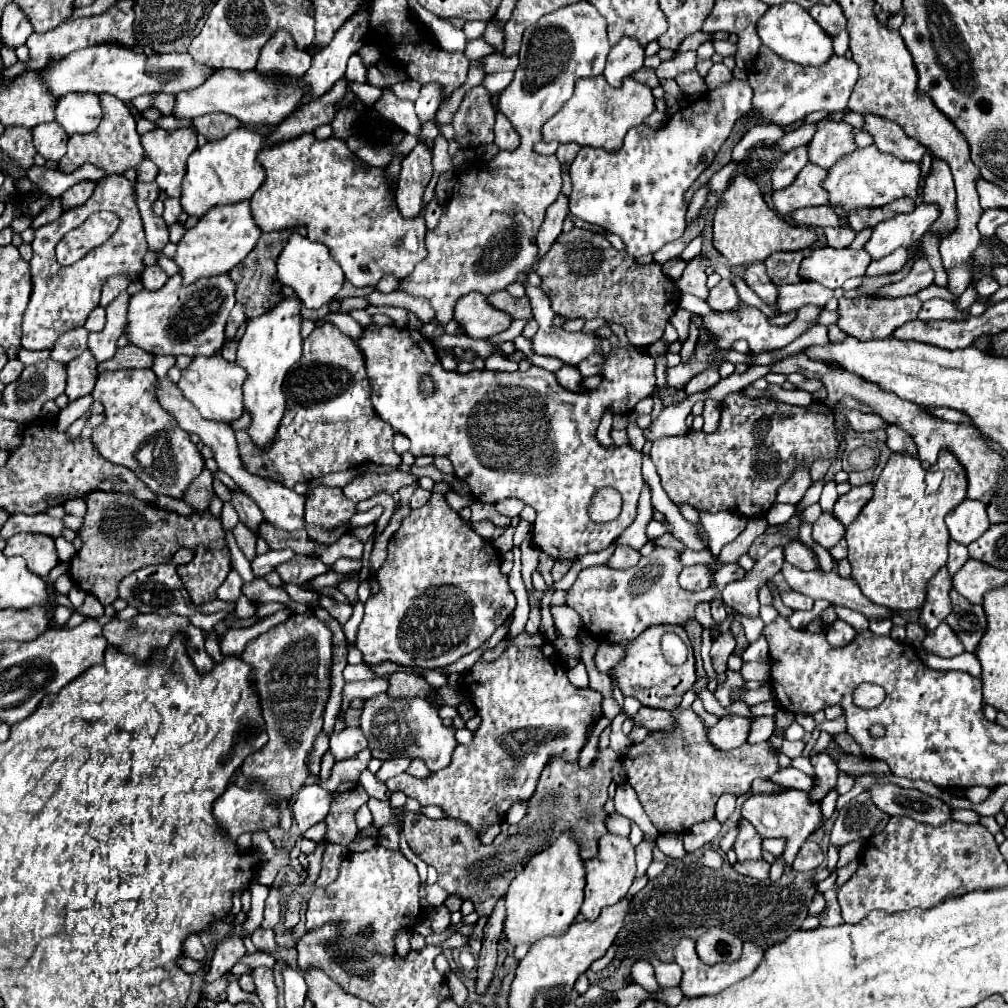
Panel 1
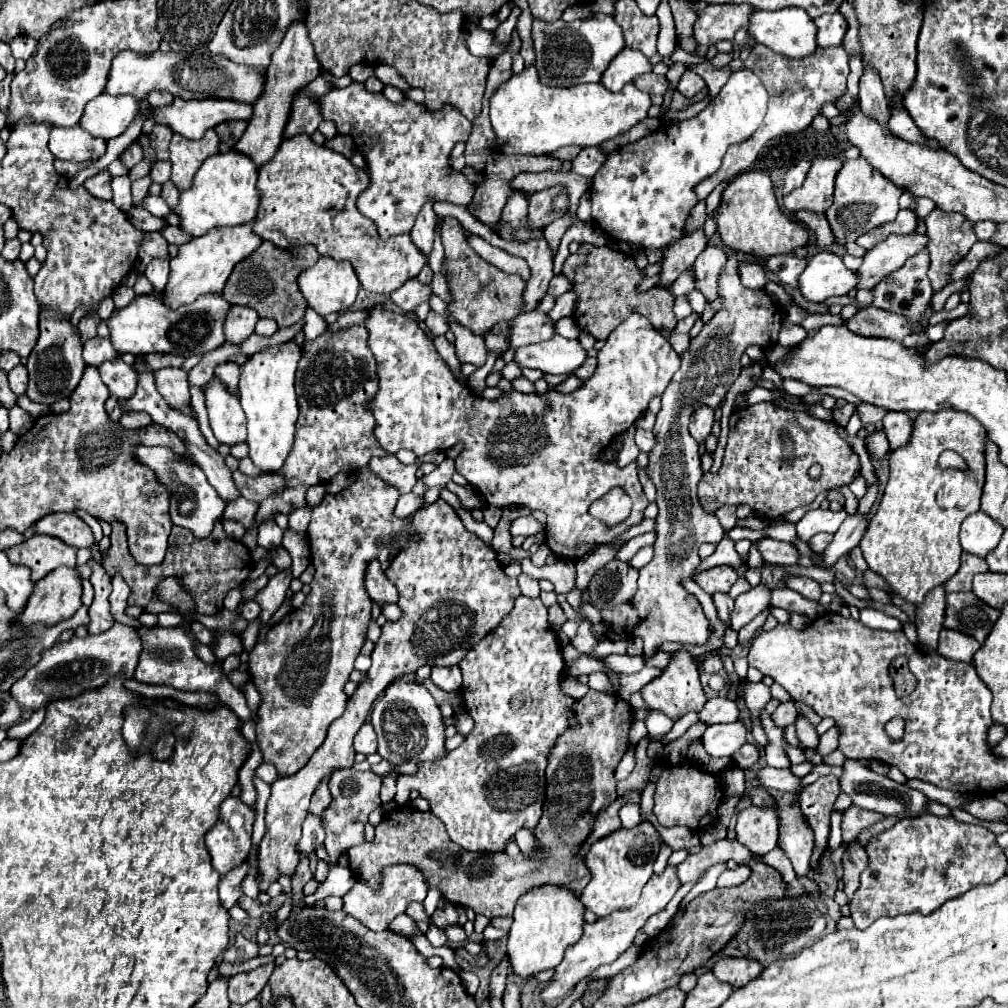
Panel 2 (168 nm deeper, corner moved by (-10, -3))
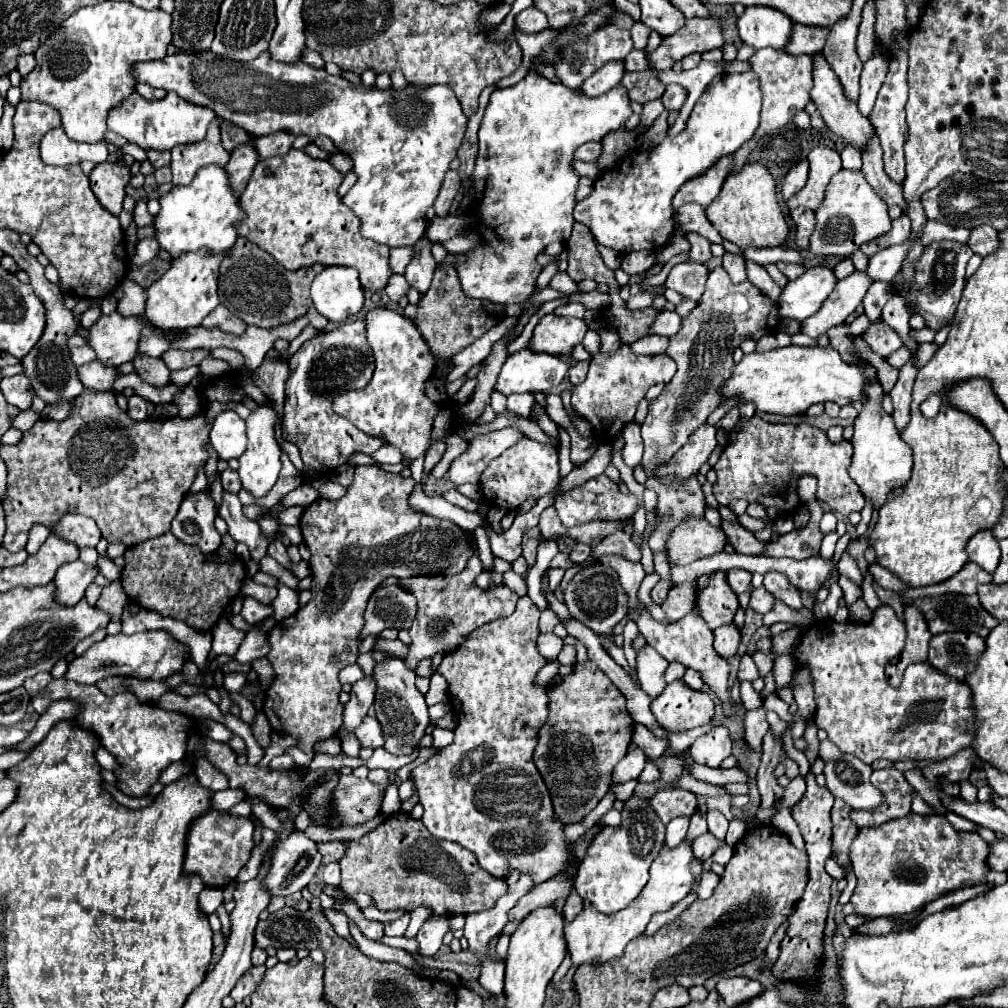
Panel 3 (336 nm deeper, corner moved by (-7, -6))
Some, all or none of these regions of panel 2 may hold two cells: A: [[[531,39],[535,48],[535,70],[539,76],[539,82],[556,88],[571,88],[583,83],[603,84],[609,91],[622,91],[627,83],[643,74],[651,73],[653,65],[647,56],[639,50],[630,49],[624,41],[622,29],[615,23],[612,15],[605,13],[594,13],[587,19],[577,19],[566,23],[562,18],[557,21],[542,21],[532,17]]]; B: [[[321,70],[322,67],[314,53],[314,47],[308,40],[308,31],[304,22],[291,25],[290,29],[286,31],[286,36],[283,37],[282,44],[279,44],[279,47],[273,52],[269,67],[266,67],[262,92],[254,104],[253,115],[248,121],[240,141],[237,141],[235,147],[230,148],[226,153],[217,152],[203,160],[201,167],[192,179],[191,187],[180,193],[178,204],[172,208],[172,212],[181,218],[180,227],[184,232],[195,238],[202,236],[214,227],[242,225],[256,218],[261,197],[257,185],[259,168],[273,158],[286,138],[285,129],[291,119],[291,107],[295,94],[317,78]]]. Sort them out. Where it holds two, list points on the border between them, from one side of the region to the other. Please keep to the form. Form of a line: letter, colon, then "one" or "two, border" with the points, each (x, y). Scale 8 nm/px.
A: two, border (625, 45), (606, 67), (601, 81)
B: two, border (234, 148), (244, 152), (258, 168)

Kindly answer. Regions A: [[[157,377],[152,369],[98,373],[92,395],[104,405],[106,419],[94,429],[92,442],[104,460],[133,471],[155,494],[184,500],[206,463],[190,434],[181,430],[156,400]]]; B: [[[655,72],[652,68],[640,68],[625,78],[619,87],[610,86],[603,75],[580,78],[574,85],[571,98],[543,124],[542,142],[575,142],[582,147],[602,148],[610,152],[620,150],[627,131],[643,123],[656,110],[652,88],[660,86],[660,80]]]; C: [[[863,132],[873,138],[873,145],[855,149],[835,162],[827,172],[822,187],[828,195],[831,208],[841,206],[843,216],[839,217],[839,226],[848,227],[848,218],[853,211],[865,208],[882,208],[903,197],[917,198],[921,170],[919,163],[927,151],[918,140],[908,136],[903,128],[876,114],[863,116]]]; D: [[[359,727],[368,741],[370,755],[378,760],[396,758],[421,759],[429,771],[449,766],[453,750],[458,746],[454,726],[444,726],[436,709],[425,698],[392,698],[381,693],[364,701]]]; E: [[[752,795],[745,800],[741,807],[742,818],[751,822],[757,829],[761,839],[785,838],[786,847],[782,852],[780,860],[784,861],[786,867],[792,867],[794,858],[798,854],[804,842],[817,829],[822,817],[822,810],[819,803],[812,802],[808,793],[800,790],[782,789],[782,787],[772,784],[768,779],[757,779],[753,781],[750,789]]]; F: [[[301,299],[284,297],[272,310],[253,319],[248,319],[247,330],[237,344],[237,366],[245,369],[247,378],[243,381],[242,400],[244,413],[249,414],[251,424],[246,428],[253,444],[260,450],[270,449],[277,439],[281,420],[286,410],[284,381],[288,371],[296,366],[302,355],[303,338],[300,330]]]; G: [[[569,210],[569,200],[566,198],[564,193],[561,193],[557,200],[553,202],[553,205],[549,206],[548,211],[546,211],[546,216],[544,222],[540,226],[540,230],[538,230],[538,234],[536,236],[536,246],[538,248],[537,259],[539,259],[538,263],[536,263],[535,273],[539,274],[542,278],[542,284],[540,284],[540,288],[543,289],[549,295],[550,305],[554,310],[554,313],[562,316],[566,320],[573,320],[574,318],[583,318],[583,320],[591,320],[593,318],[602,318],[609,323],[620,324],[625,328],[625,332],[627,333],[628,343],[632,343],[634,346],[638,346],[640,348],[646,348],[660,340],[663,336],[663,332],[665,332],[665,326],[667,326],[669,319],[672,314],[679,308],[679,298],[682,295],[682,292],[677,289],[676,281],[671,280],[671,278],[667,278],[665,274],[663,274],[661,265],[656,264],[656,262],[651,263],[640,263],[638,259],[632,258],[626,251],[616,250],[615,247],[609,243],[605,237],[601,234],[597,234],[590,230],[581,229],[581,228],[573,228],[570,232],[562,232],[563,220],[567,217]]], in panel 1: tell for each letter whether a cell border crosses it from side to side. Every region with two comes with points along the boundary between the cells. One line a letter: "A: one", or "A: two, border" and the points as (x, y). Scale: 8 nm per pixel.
A: one
B: two, border (630, 77), (645, 83), (651, 89)
C: two, border (873, 145), (879, 150), (890, 153), (902, 160), (918, 163)
D: one
E: two, border (782, 790), (767, 793), (752, 794)
F: one
G: two, border (562, 232), (549, 247), (548, 251), (539, 259)

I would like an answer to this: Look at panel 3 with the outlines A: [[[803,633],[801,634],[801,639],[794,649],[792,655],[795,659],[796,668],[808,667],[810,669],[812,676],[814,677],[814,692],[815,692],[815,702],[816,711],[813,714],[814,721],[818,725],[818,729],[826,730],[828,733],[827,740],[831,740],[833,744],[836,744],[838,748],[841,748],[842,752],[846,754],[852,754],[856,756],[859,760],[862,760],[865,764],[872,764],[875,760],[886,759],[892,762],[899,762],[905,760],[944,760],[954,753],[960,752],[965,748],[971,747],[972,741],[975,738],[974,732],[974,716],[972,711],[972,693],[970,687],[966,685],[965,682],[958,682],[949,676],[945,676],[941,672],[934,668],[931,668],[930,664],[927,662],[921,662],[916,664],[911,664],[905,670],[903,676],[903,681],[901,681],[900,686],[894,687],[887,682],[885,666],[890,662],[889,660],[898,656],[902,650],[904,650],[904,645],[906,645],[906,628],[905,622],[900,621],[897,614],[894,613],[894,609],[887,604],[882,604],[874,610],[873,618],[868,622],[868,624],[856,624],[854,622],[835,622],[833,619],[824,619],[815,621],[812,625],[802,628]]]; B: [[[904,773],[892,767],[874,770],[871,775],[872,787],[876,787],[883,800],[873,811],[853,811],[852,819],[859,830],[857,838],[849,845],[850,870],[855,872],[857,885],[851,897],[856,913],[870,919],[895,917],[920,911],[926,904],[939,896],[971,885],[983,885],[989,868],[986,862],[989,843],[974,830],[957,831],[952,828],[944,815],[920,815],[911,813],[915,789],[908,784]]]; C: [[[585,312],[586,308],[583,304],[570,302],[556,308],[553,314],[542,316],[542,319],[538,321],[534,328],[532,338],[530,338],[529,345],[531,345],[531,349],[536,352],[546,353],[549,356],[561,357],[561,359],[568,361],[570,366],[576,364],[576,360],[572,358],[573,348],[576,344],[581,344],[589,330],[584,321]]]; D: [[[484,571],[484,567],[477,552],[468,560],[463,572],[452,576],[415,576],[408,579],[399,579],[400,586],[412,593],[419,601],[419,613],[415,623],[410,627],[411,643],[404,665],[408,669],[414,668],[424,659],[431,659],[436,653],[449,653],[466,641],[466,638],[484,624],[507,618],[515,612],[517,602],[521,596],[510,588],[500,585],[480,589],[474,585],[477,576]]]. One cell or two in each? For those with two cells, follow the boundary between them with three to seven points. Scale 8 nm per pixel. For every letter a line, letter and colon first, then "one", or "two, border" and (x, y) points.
A: one
B: two, border (910, 813), (889, 819), (877, 826), (861, 827)
C: two, border (553, 314), (581, 317), (583, 319)
D: one

